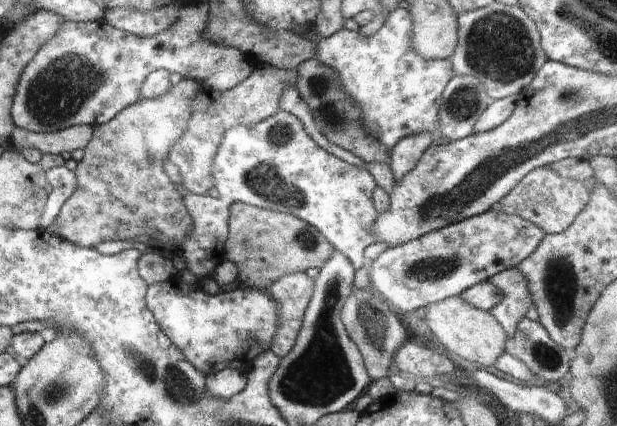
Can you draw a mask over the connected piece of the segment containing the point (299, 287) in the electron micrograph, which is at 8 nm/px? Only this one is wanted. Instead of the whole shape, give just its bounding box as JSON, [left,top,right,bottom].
[269,272,314,358]

